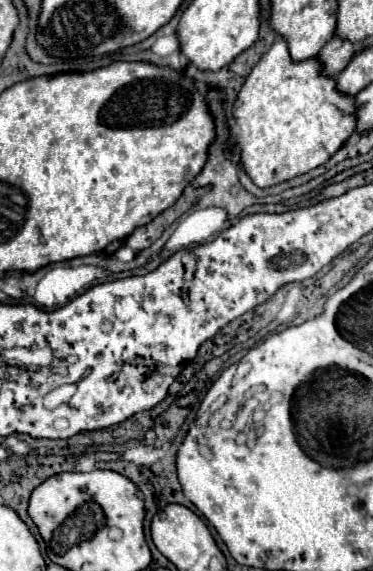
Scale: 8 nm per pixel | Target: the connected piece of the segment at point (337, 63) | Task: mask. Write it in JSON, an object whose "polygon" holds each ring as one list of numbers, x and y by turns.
{"polygon":[[333,37,319,53,319,59,323,61,323,73,329,77,335,77,337,73,341,73,341,69,345,69,345,65,351,61,351,57,355,55,355,47,349,39,343,37]]}

